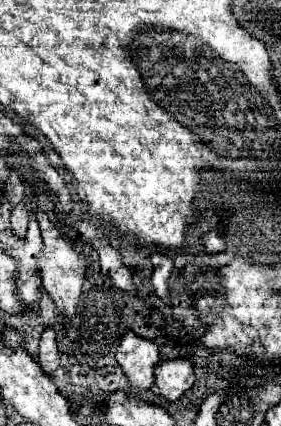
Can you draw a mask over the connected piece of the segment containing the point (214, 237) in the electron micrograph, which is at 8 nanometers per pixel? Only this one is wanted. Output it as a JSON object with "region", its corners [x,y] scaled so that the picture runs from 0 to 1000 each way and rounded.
{"region":[[[751,542],[722,556],[722,570],[730,570],[730,585],[751,589],[751,594],[772,594],[772,589],[794,589],[801,585],[801,566],[786,556],[786,547],[772,542]]]}

